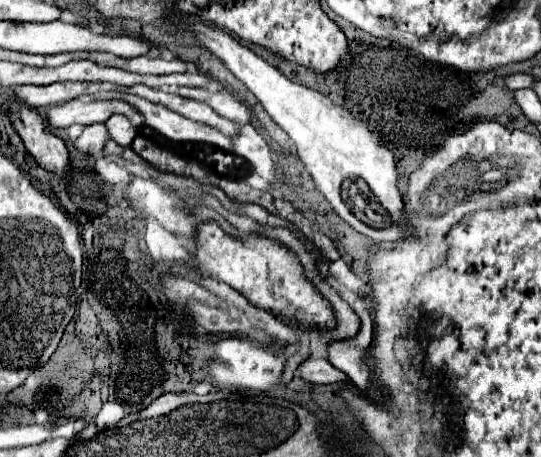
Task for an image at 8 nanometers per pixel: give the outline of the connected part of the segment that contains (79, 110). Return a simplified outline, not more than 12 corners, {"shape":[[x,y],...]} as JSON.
{"shape":[[70,100],[46,116],[54,128],[98,124],[124,114],[134,126],[144,116],[124,100]]}

